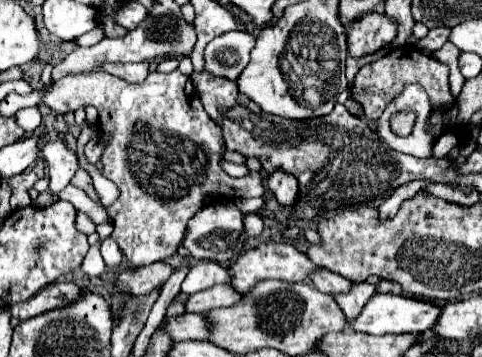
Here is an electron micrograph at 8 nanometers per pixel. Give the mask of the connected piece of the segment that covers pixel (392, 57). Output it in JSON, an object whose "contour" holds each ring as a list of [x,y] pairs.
{"contour":[[[414,47],[392,49],[388,55],[384,55],[376,63],[366,65],[362,71],[358,71],[356,81],[354,81],[352,89],[348,89],[348,93],[350,93],[352,99],[356,99],[362,105],[366,117],[370,121],[376,121],[382,115],[384,107],[392,101],[392,97],[400,91],[400,87],[404,83],[420,83],[426,89],[432,105],[440,105],[440,107],[452,107],[454,105],[454,99],[450,97],[450,89],[448,89],[448,69],[446,69],[446,65],[442,65],[440,61],[424,55],[422,51],[418,51]]]}

